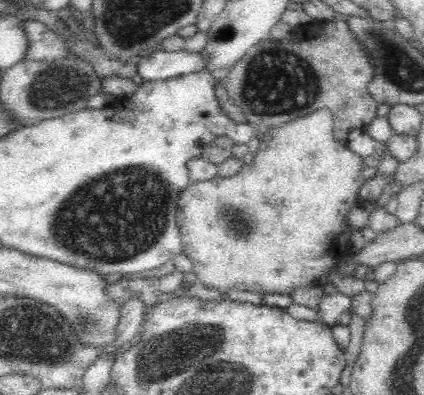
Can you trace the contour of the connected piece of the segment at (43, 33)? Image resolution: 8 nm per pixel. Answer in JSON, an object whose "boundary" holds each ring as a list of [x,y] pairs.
{"boundary":[[[26,21],[26,25],[29,27],[31,40],[31,49],[26,59],[52,61],[68,55],[69,51],[64,42],[41,23]]]}

